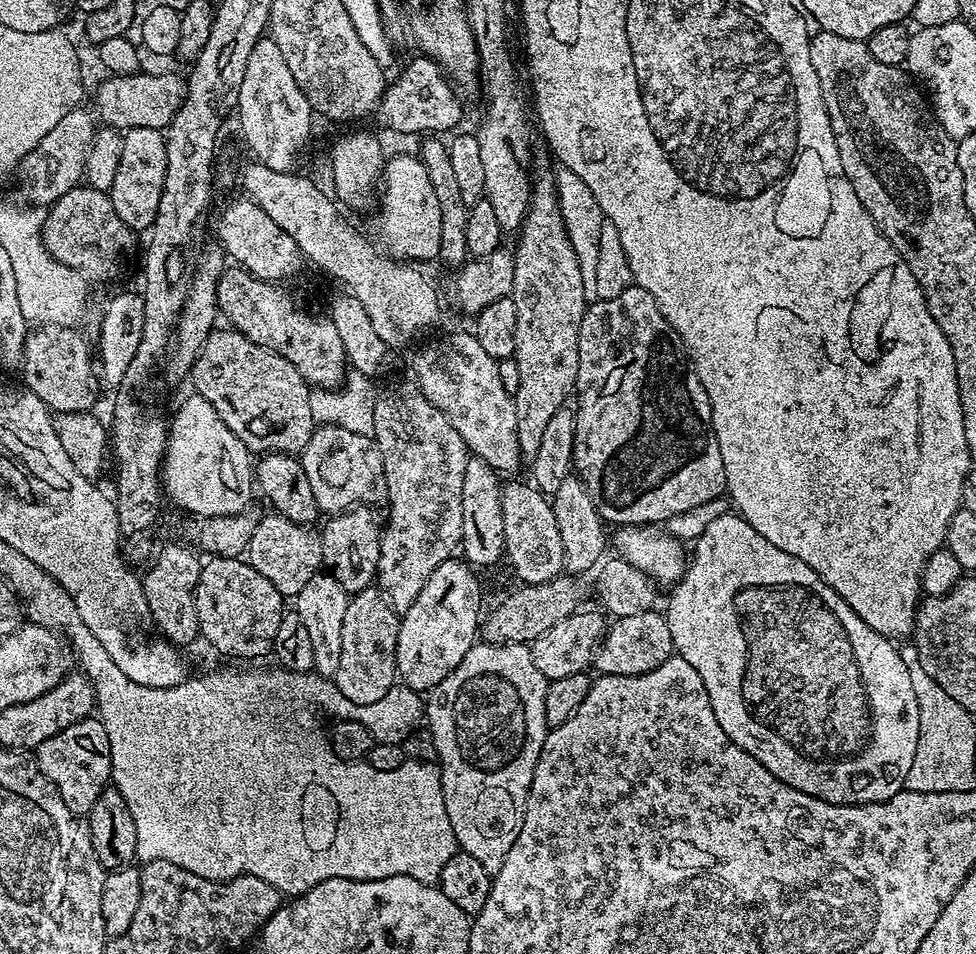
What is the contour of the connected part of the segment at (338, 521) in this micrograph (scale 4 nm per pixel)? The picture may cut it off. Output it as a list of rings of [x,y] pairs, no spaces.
[[[353,506],[347,512],[325,519],[324,528],[319,529],[323,567],[327,575],[334,577],[349,594],[373,587],[376,578],[382,520],[372,512],[375,511],[368,506]]]

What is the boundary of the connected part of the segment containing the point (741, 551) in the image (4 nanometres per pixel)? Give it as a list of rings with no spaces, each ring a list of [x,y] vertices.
[[[729,514],[716,518],[694,542],[690,552],[688,567],[684,569],[684,577],[671,589],[672,597],[668,600],[666,619],[670,626],[670,638],[675,655],[682,657],[694,670],[698,670],[698,678],[702,678],[702,686],[706,686],[706,694],[710,694],[710,706],[714,706],[714,718],[718,718],[718,726],[726,730],[726,734],[746,754],[750,754],[774,778],[786,782],[786,786],[794,786],[794,790],[802,790],[802,794],[810,794],[819,800],[831,804],[877,804],[883,800],[894,798],[894,794],[905,791],[907,771],[913,765],[914,754],[918,745],[918,703],[914,696],[913,684],[910,683],[909,671],[900,657],[900,649],[889,637],[878,634],[846,606],[846,602],[806,562],[794,558],[794,554],[786,554],[786,550],[778,550],[774,542],[766,542],[750,522],[746,522],[739,514]]]

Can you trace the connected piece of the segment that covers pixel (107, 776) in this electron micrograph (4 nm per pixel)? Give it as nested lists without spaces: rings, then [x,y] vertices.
[[[96,718],[80,720],[54,734],[54,738],[46,738],[46,742],[35,749],[34,759],[40,765],[42,774],[46,774],[46,778],[50,778],[50,782],[58,790],[62,802],[66,802],[69,810],[81,818],[87,817],[94,802],[98,802],[98,794],[109,787],[112,779],[110,738],[104,725]]]

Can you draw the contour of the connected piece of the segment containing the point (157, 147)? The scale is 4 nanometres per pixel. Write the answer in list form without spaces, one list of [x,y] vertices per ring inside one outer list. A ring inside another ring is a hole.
[[[130,128],[123,133],[122,158],[118,162],[118,174],[107,193],[112,199],[114,211],[122,222],[136,234],[151,229],[162,186],[166,182],[165,133],[158,128]]]

